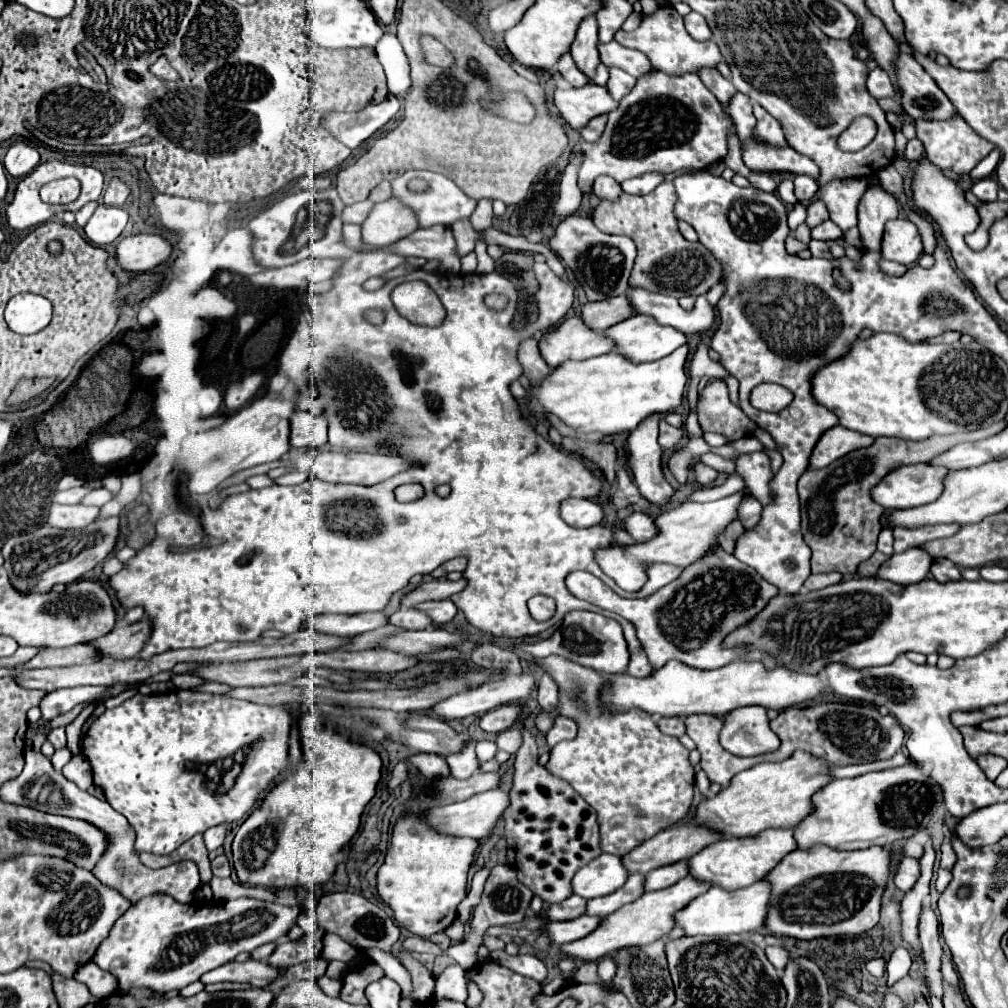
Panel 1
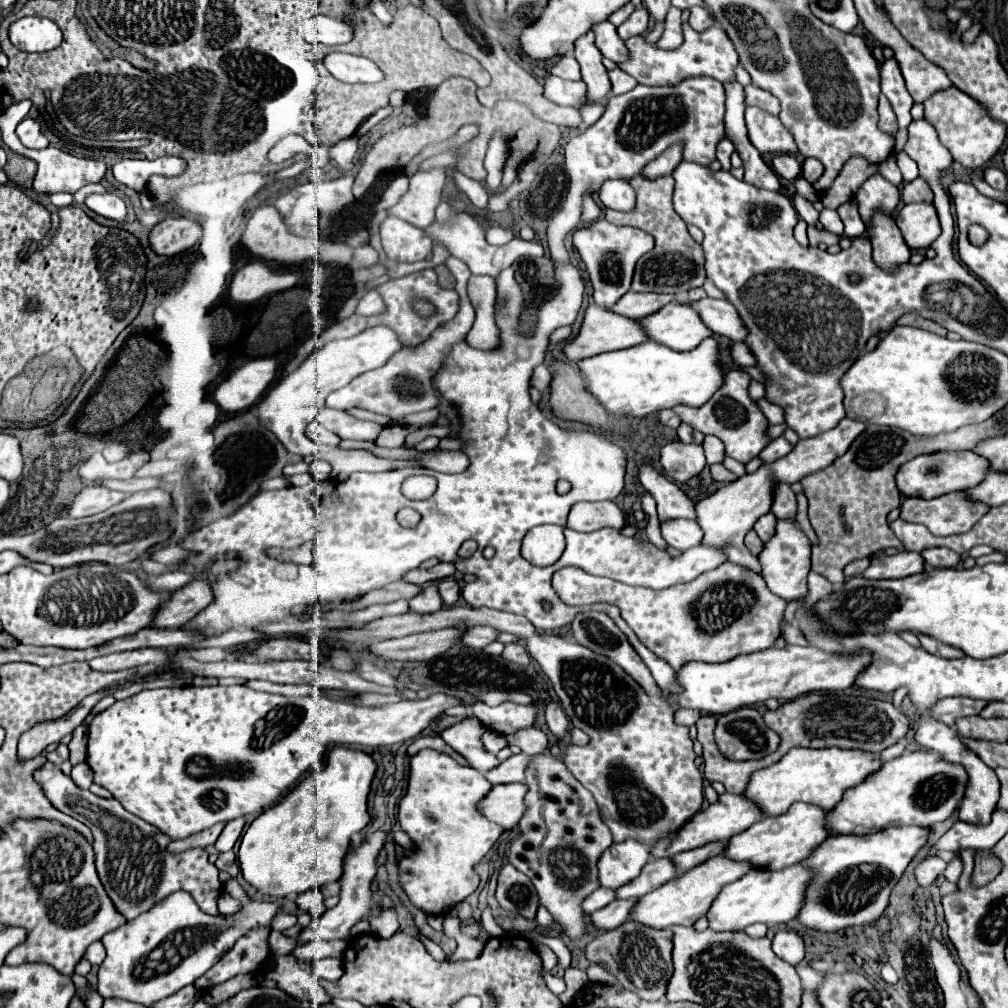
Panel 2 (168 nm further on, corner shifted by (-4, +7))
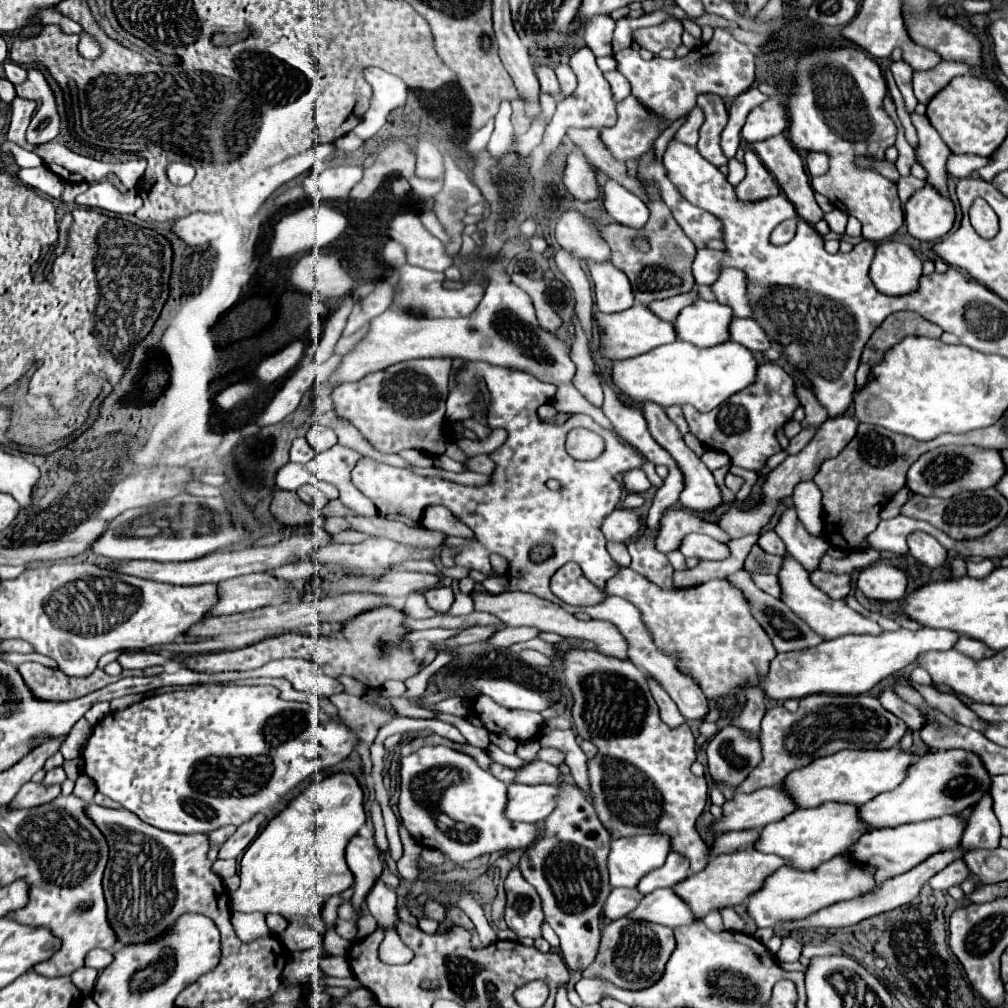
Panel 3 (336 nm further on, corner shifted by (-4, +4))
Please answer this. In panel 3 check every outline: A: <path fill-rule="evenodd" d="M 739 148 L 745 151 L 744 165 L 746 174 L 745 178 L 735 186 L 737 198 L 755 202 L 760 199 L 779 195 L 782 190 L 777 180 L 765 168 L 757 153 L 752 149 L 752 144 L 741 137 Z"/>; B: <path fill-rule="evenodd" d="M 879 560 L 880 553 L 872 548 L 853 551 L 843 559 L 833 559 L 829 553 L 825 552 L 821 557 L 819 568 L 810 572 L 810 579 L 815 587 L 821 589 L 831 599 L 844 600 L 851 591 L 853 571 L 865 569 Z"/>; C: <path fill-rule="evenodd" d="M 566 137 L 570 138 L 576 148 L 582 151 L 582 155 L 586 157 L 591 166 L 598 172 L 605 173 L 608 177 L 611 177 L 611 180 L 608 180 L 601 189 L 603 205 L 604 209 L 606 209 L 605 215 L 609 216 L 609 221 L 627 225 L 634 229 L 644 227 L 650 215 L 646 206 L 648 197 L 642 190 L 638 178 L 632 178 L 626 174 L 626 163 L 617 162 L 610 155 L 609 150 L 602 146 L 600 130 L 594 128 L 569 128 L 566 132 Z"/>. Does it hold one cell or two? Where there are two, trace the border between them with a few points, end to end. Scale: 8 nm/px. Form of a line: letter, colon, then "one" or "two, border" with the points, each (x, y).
A: one
B: two, border (819, 568), (838, 573), (848, 572), (850, 574)
C: two, border (611, 179), (620, 182), (645, 202)

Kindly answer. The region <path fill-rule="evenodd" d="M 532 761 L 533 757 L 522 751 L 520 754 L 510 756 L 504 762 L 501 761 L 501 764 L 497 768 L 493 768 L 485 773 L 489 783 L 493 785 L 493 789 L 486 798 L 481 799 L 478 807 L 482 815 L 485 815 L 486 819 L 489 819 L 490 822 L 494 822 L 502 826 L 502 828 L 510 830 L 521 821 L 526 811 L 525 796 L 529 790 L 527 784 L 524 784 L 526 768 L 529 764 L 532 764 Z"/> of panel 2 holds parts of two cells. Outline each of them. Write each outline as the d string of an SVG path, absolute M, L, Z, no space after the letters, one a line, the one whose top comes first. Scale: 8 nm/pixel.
M525 754L512 755L507 760L501 761L497 768L485 773L487 780L492 785L524 783L526 777L526 768L532 764L533 757Z
M524 783L493 785L492 791L478 804L479 811L490 822L510 830L525 814L525 796L529 787Z

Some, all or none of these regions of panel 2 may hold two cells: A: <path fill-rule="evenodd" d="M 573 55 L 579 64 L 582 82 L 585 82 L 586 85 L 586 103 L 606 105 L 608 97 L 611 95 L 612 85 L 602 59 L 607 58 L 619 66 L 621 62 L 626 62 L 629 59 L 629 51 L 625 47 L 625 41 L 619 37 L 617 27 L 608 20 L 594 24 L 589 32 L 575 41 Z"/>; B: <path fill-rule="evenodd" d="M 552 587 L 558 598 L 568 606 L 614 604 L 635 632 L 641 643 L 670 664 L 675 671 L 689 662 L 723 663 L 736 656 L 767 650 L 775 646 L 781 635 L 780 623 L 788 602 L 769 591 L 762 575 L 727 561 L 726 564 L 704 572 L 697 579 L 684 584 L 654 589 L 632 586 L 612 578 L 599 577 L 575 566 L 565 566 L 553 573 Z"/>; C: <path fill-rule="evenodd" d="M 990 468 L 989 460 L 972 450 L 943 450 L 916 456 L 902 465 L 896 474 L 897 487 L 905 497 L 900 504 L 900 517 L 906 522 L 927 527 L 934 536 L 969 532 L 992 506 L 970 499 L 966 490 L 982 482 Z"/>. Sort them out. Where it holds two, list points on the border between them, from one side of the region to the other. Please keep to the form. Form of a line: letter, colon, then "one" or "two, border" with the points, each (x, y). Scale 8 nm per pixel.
A: two, border (592, 29), (594, 45), (604, 57)
B: one
C: two, border (965, 491), (951, 491), (932, 498), (917, 496), (907, 496), (905, 498)

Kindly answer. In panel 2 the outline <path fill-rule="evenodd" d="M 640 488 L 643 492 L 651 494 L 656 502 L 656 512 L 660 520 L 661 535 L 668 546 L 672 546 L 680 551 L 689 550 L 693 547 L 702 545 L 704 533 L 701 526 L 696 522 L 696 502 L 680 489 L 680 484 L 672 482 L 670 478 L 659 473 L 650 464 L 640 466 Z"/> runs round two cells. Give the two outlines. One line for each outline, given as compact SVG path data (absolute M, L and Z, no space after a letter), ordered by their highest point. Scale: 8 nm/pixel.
M650 464L640 466L638 480L641 490L655 500L660 522L675 519L696 521L696 502L680 489L680 484L672 482Z
M675 519L660 522L661 535L668 546L680 551L702 545L704 533L694 520Z

